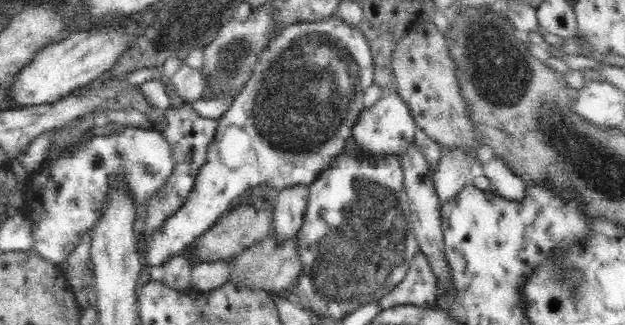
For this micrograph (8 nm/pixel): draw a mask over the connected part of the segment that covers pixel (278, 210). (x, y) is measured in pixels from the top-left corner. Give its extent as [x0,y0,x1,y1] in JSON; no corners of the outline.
[273,184,310,238]

